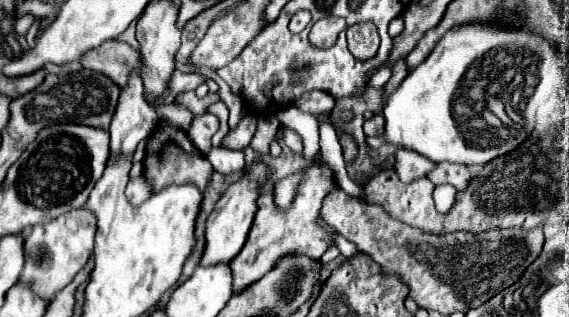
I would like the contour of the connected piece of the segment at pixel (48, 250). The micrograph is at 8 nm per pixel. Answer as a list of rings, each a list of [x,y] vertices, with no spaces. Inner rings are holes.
[[[85,208],[69,210],[67,214],[47,224],[31,228],[25,238],[27,262],[23,266],[23,274],[19,282],[33,284],[33,290],[41,298],[51,300],[85,266],[85,262],[93,252],[93,238],[95,238],[95,214]]]

